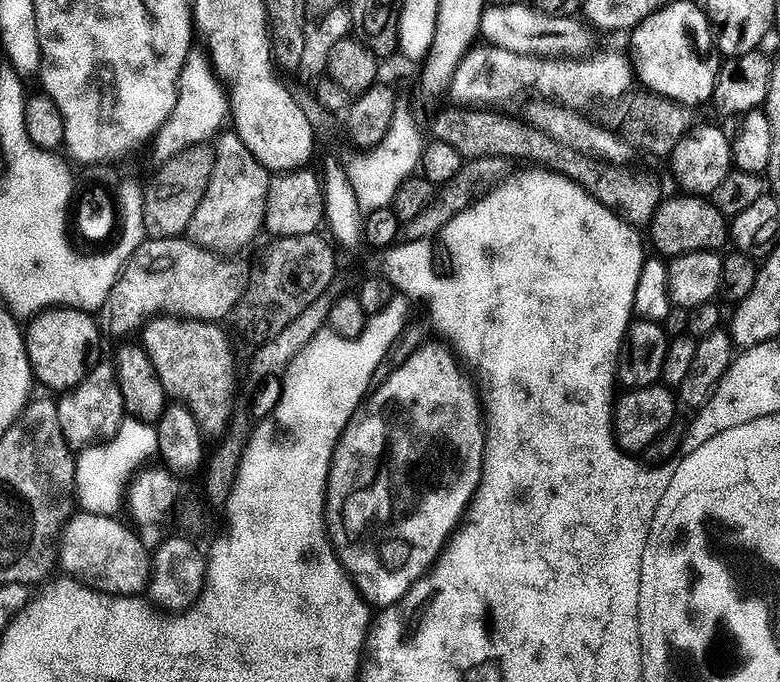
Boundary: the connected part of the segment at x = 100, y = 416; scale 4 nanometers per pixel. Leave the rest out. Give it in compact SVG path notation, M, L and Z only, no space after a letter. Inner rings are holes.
M115 363L95 364L89 367L88 375L76 388L59 397L58 422L62 422L62 434L74 450L91 448L103 441L109 441L118 434L120 424L126 419L122 390L118 386Z

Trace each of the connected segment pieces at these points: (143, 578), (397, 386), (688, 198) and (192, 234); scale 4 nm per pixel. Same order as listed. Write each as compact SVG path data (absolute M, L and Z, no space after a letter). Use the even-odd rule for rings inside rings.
M87 514L73 515L64 528L60 541L61 569L65 568L71 579L89 585L109 596L143 597L152 582L152 557L136 532L131 532L120 518Z
M429 342L417 348L413 355L400 368L394 369L380 388L375 389L357 408L332 450L332 468L328 472L328 491L324 506L324 523L328 538L333 552L340 560L340 565L351 576L352 583L356 585L360 595L369 605L376 607L377 604L377 609L380 610L389 608L391 604L397 604L416 581L436 563L449 538L461 523L466 512L464 496L460 496L460 492L452 496L452 480L460 480L460 476L456 476L456 472L460 472L460 460L464 460L463 469L467 469L468 464L475 464L478 470L484 467L484 453L480 450L480 428L476 428L476 404L472 404L472 396L468 396L468 392L460 383L459 376L456 376L453 365L457 359L447 347L444 348ZM444 440L452 444L452 456L456 456L456 460L452 460L452 472L440 472L440 468L444 468Z
M679 194L661 199L658 210L650 225L652 244L659 255L664 258L675 258L694 254L695 252L719 253L720 248L729 247L730 220L723 216L711 203L711 199L691 194Z
M228 130L214 147L216 161L213 176L197 213L190 219L186 236L193 244L210 252L240 252L259 232L265 231L266 194L270 190L272 176L268 169L261 166L258 158L250 154L246 142L242 142L235 131Z

